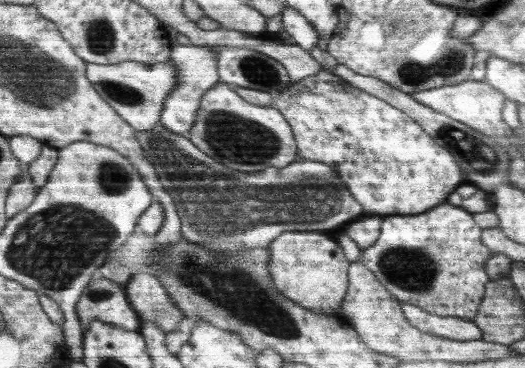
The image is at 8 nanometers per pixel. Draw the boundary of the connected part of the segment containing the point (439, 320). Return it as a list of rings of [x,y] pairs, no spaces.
[[[402,303],[402,308],[407,320],[421,332],[449,338],[449,340],[459,340],[459,342],[481,340],[481,329],[473,321],[457,317],[435,316],[413,304]]]

